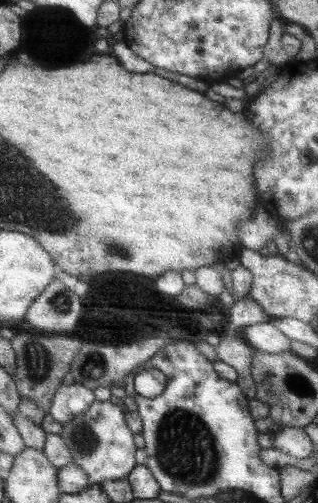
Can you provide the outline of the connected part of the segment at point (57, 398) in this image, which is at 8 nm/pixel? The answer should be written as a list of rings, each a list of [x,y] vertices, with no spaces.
[[[79,383],[60,384],[47,411],[52,420],[62,425],[84,413],[94,400],[92,390]]]

